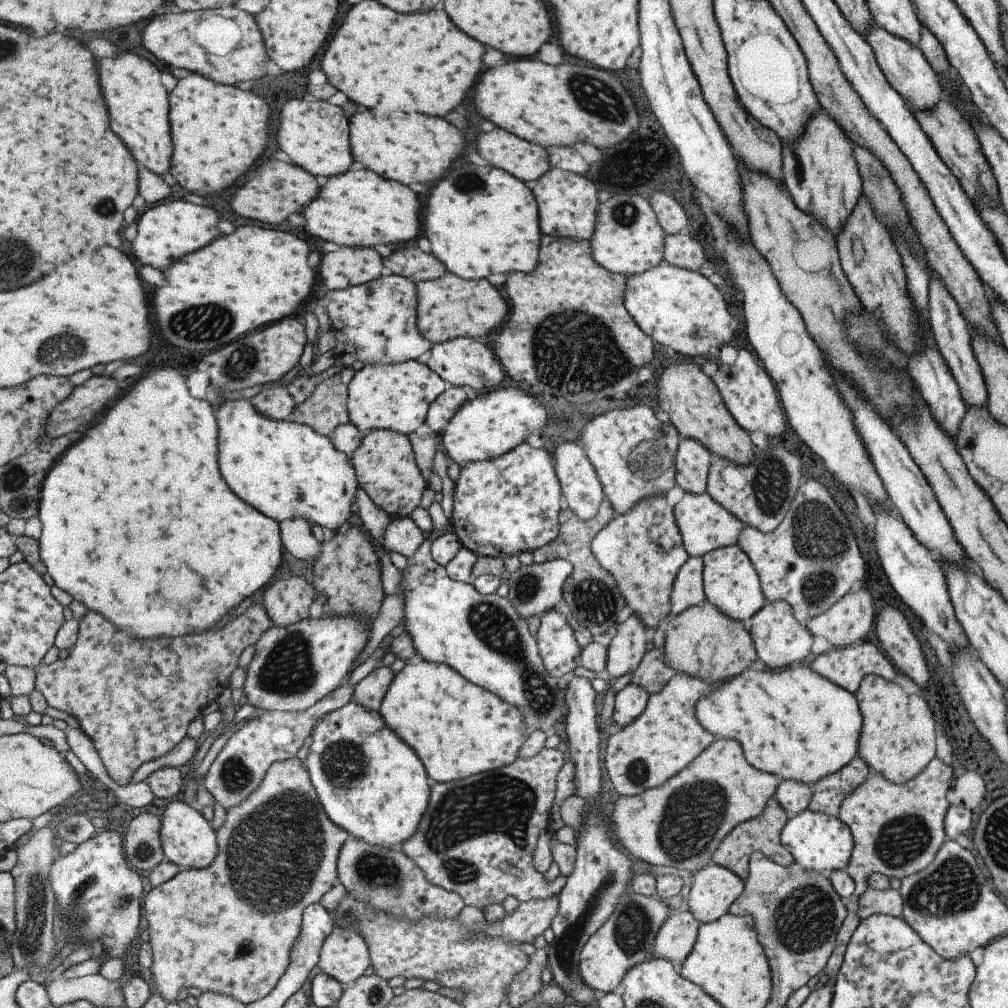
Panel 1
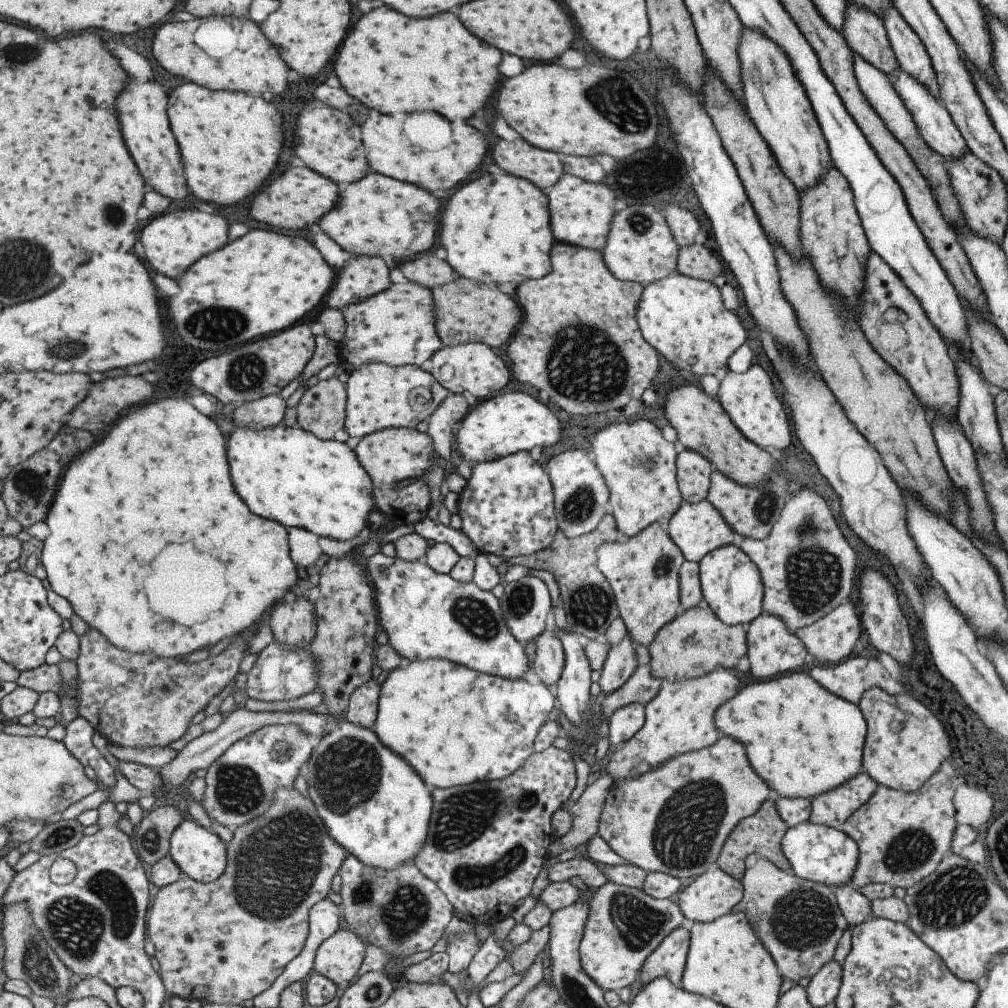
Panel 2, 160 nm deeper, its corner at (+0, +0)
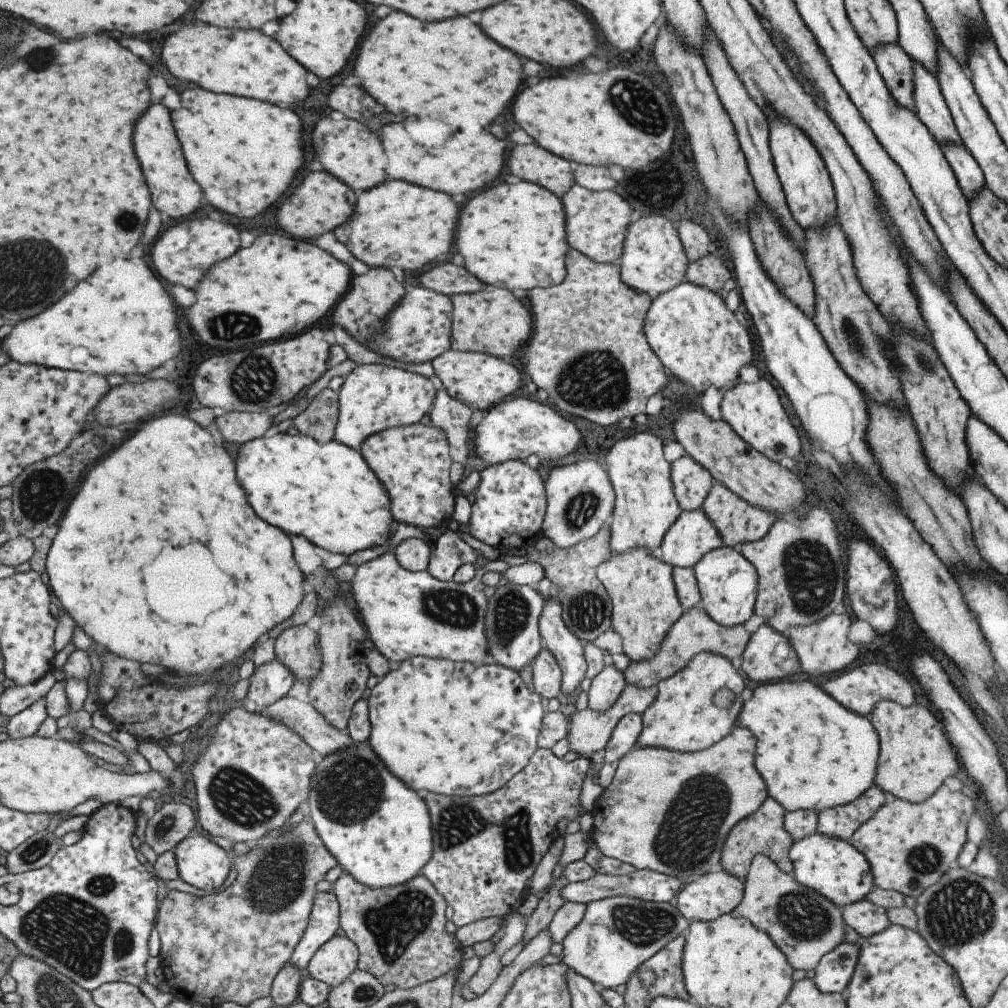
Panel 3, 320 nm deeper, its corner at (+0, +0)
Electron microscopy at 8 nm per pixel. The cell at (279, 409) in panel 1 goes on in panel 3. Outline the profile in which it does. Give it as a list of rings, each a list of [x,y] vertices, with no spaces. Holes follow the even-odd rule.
[[[237,411],[218,412],[214,418],[215,428],[221,434],[222,442],[235,446],[259,438],[272,424],[268,411],[244,413]]]

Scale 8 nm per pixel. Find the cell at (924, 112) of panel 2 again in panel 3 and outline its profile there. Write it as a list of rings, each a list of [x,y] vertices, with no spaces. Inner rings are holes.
[[[939,146],[947,164],[955,175],[960,191],[969,202],[972,197],[978,195],[978,191],[984,186],[981,169],[963,146]]]

